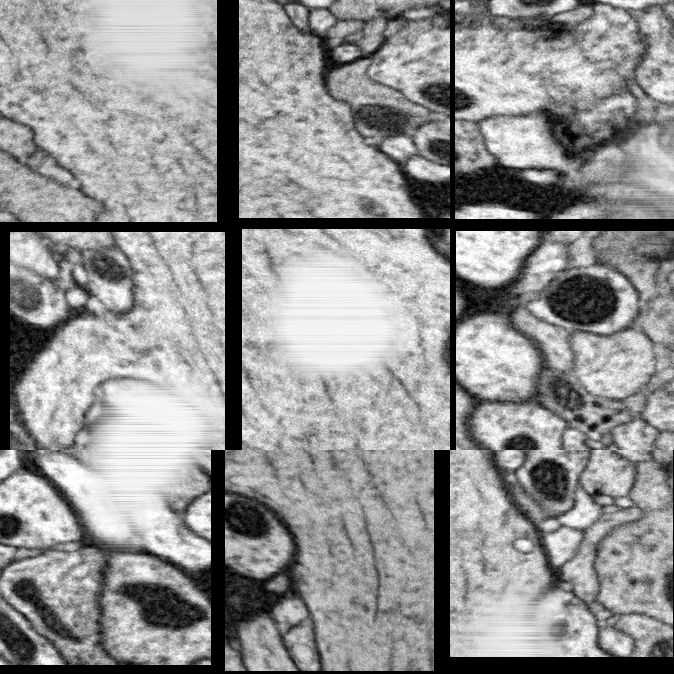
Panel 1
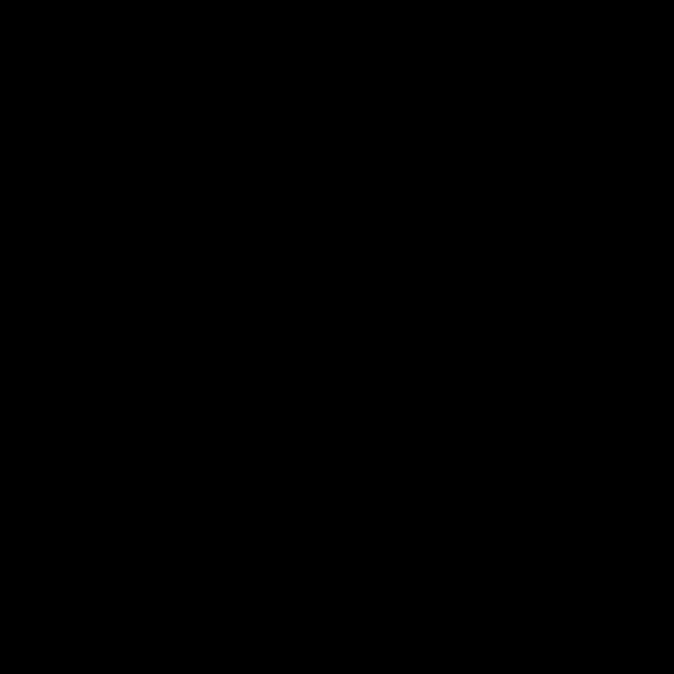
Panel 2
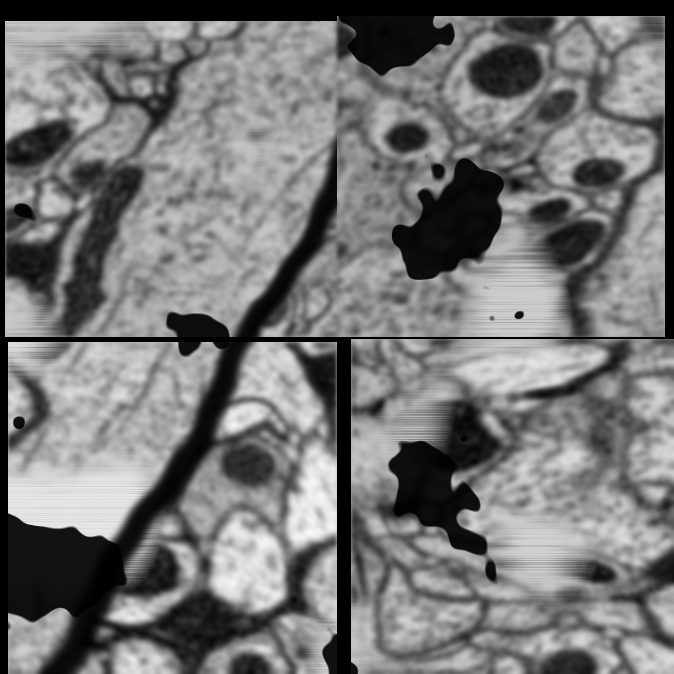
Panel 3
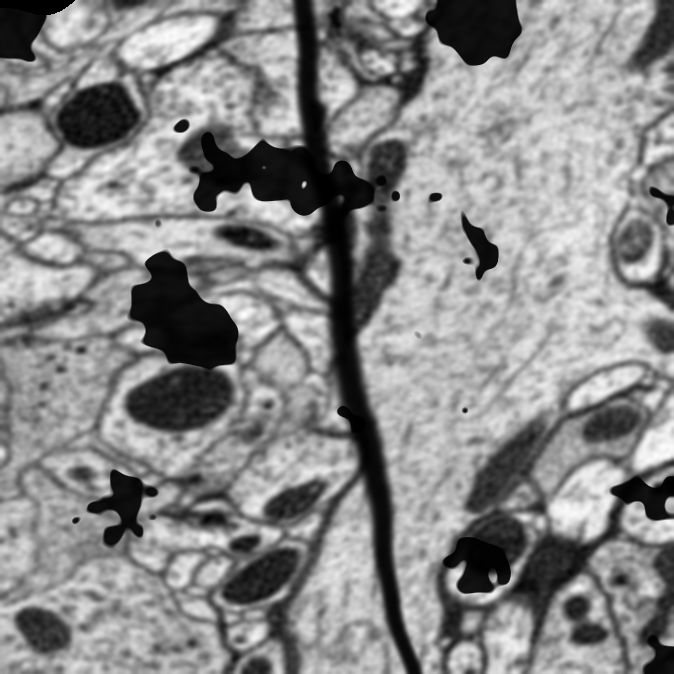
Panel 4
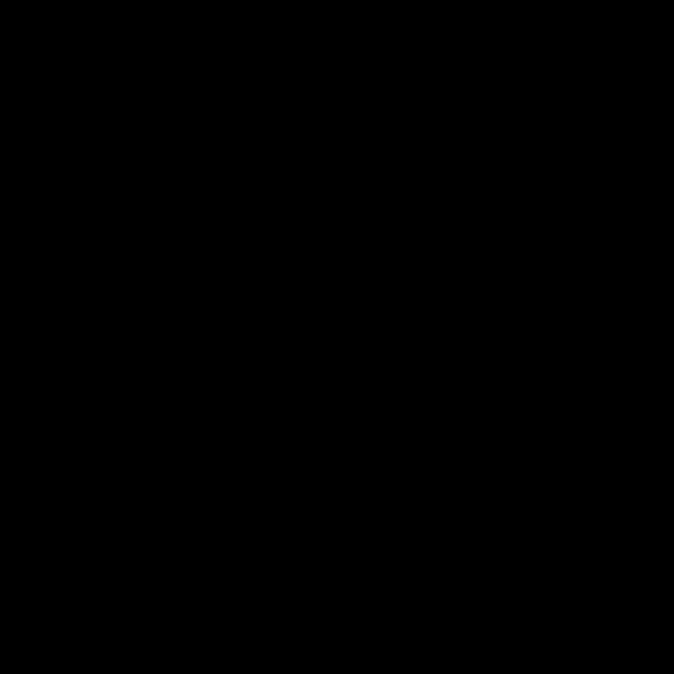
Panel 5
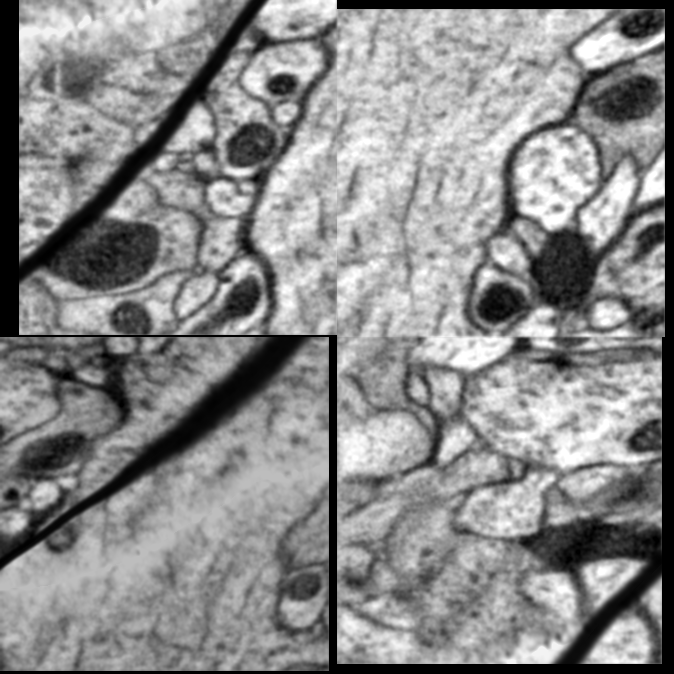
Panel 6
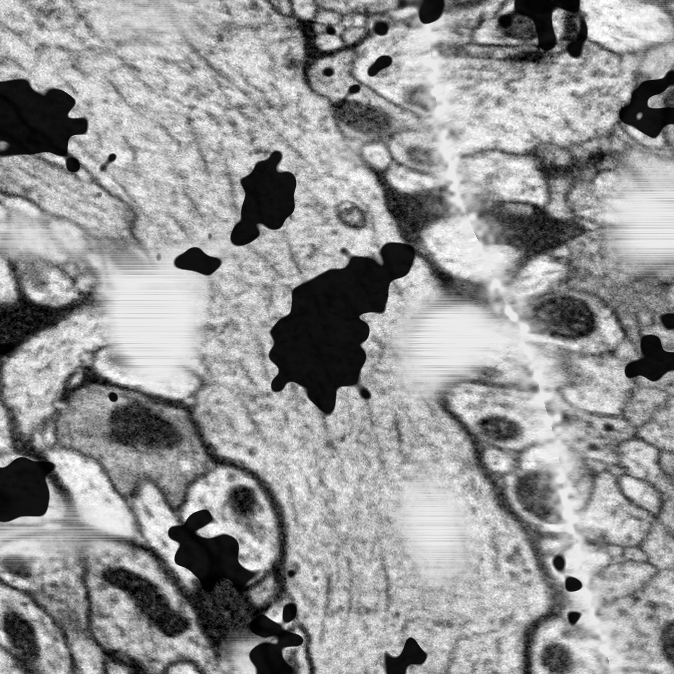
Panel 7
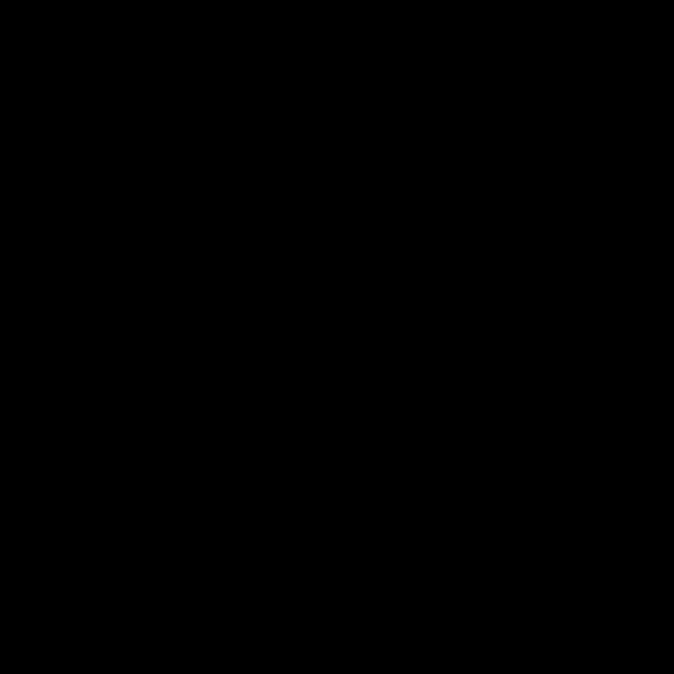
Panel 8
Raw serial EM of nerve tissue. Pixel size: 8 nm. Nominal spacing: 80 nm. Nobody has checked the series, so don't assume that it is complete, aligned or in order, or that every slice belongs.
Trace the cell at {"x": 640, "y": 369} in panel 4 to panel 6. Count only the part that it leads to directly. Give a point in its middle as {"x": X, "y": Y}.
{"x": 640, "y": 30}

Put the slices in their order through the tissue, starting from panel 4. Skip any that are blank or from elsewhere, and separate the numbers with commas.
4, 3, 1, 7, 6

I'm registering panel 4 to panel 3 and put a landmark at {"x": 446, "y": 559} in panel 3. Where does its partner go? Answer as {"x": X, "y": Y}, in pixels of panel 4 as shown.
{"x": 49, "y": 233}

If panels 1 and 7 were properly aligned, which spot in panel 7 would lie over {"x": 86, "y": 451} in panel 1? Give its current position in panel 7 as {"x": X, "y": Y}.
{"x": 84, "y": 432}

